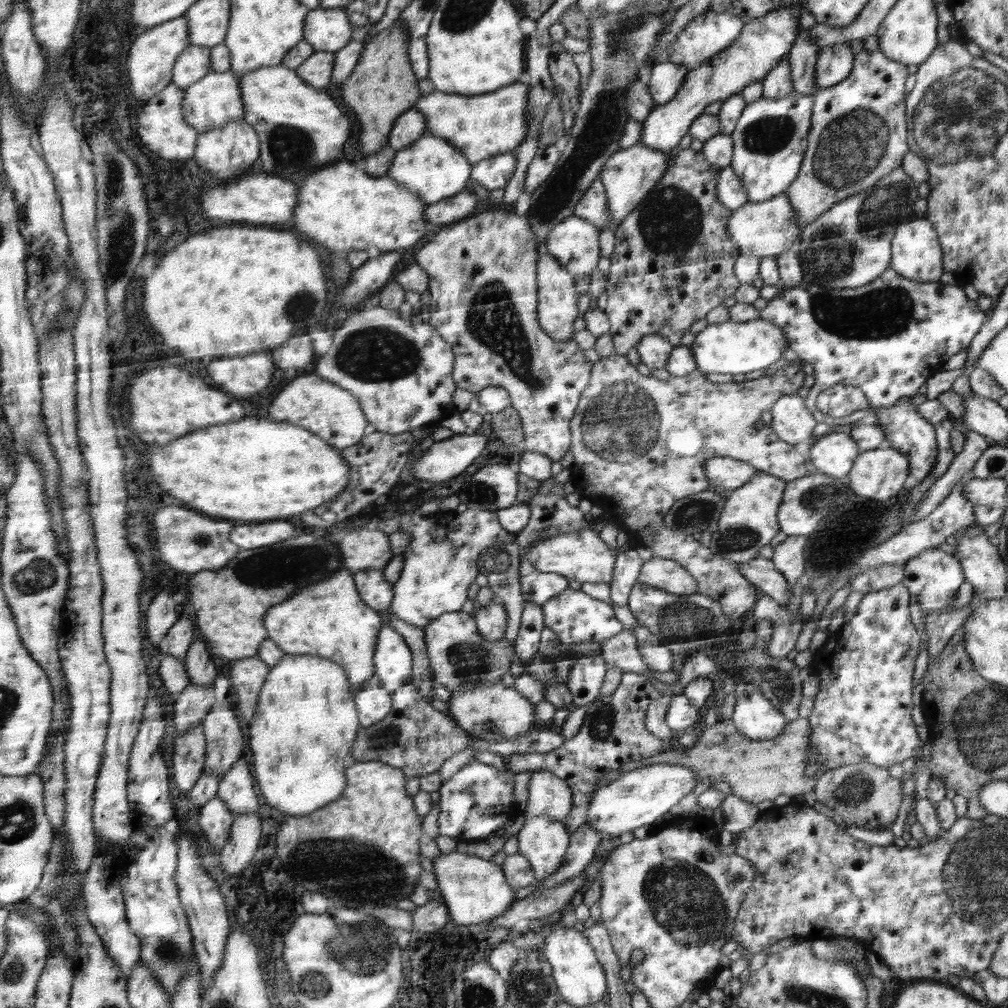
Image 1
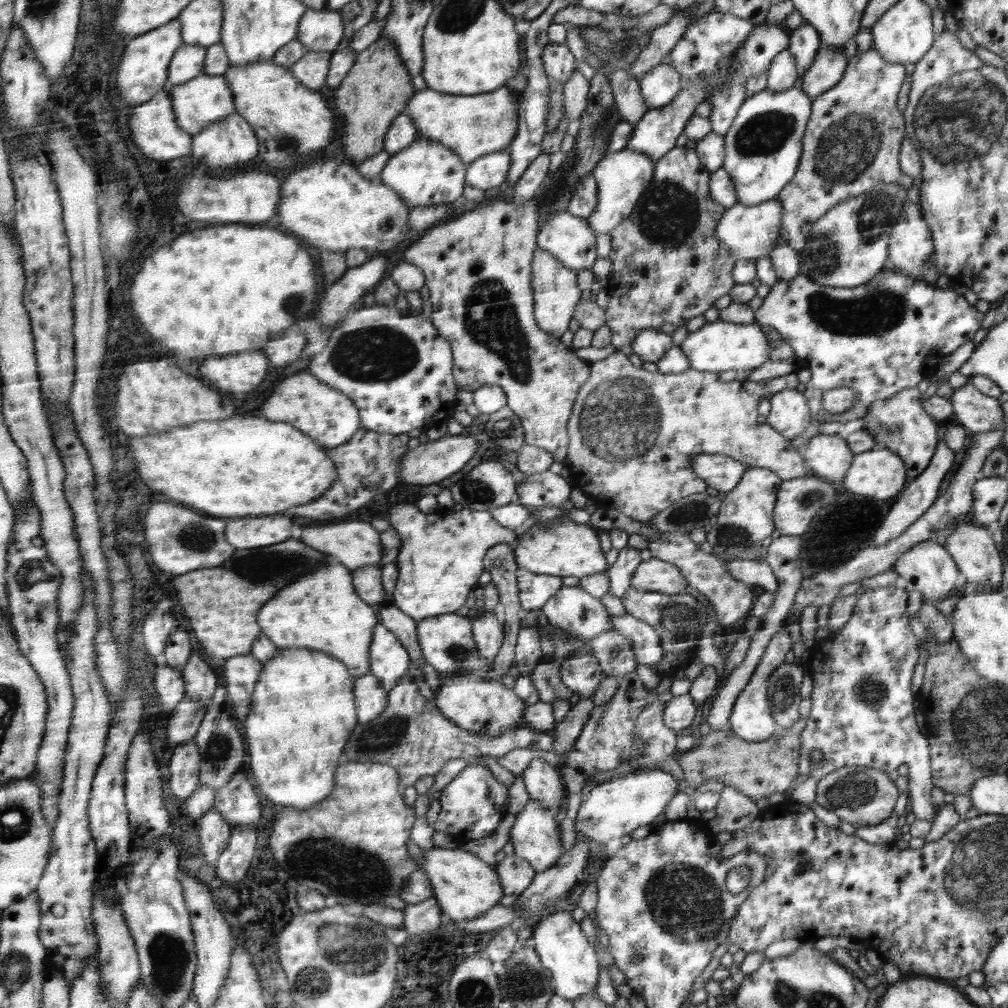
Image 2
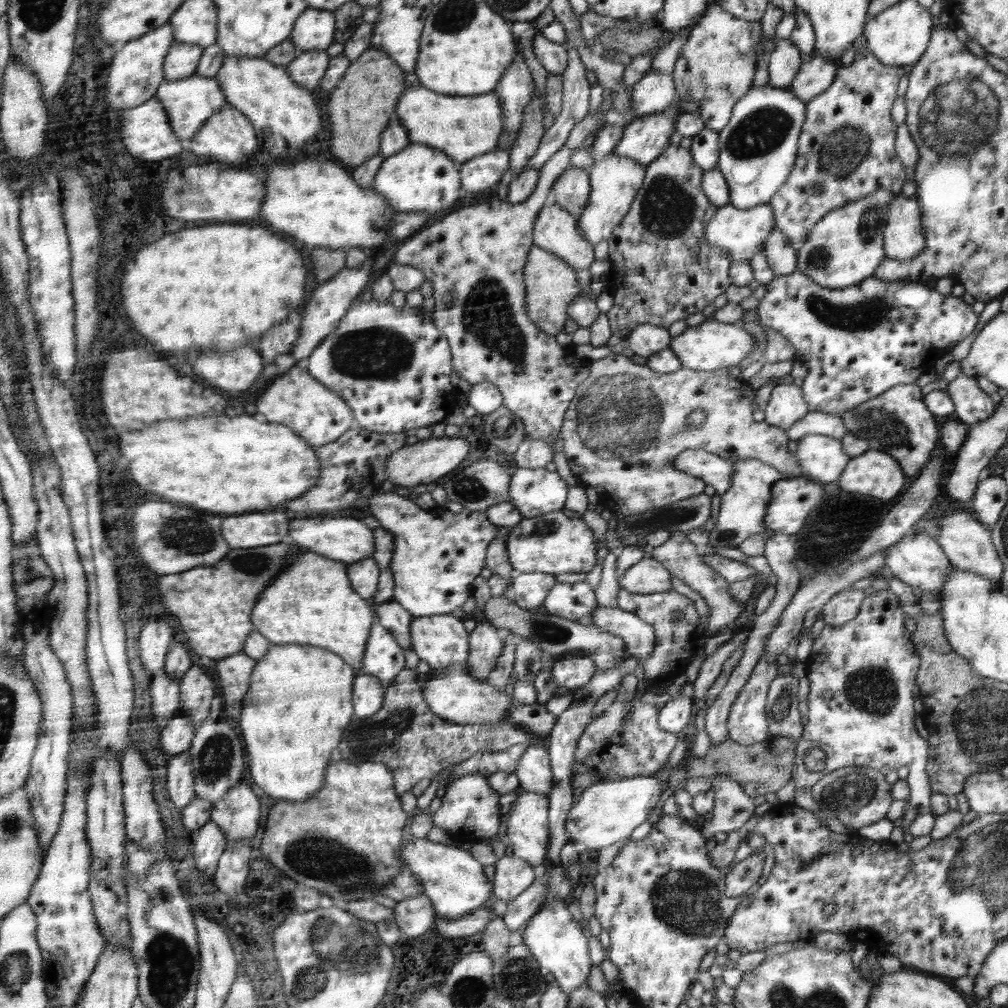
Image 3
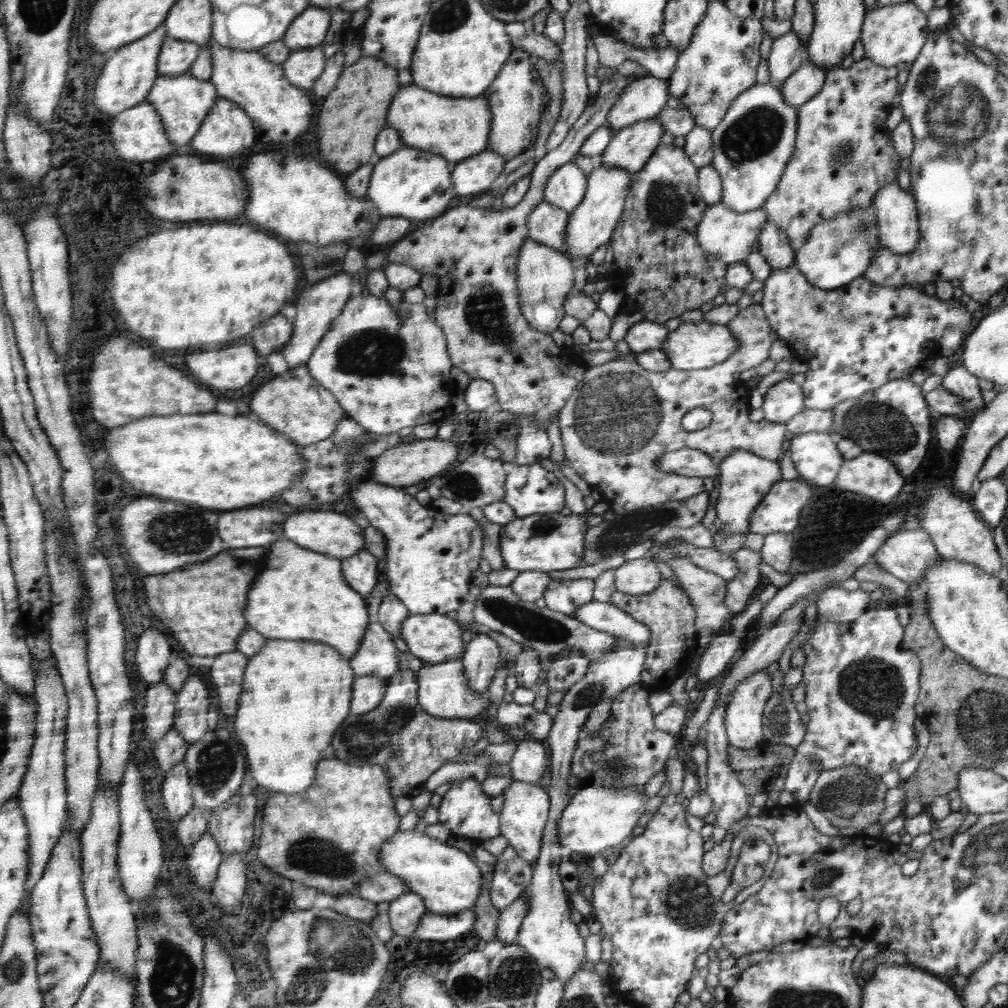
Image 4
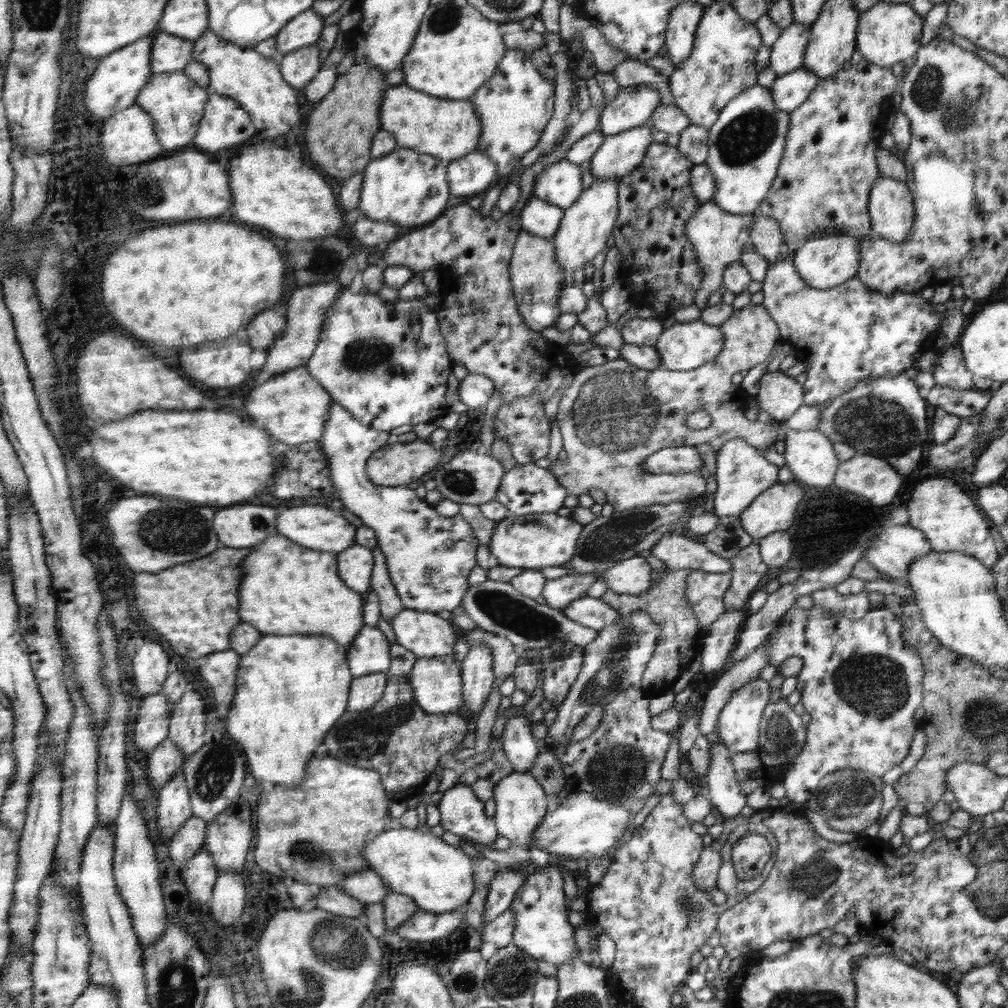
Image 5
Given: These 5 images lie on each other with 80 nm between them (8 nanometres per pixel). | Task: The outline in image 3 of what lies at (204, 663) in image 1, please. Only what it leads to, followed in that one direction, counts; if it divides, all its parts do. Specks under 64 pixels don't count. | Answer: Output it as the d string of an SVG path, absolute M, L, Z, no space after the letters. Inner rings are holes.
M196 662L186 671L181 678L181 709L180 712L190 719L194 731L200 729L200 725L206 722L208 710L210 710L210 700L216 695L216 686L212 684L212 678L206 676Z

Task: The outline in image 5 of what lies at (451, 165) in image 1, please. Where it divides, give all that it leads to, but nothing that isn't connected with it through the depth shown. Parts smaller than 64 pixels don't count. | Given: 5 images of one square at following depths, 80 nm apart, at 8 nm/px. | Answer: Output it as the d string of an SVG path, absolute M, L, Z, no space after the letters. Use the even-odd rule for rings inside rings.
M397 147L390 154L373 159L363 170L363 183L357 213L377 222L392 222L400 227L432 223L442 214L448 200L448 162L441 158L422 154L421 151Z

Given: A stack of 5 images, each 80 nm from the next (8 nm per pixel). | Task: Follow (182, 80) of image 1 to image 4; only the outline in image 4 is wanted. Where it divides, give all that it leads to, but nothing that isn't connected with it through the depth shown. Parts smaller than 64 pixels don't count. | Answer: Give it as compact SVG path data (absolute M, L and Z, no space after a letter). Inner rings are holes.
M168 38L164 42L158 62L161 75L188 73L197 60L202 46L195 42Z

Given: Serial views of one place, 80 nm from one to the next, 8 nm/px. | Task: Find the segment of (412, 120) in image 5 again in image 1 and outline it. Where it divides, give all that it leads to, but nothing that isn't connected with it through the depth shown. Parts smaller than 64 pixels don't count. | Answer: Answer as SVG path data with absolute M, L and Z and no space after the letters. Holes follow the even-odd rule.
M526 79L481 95L448 94L434 89L414 106L425 114L426 134L444 138L475 165L500 153L510 153L529 133L529 84Z

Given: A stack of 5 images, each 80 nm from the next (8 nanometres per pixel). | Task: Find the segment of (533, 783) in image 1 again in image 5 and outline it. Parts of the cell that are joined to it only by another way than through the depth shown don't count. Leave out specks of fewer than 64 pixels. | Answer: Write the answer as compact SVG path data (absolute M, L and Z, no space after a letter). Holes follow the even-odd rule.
M524 716L508 717L497 743L505 752L514 772L528 774L545 745L534 739Z

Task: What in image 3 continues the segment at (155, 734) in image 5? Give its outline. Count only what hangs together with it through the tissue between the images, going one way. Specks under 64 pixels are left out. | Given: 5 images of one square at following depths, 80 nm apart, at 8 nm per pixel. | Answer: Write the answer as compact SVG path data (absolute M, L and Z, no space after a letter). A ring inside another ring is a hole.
M164 668L152 676L150 684L152 695L152 716L154 722L162 730L181 709L181 686Z

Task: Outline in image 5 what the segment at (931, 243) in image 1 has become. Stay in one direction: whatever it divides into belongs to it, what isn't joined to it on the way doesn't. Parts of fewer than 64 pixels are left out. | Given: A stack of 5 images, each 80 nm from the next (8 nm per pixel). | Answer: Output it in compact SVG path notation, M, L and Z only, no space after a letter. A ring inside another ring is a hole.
M878 177L869 196L871 234L902 244L912 234L914 203L907 184L888 177Z

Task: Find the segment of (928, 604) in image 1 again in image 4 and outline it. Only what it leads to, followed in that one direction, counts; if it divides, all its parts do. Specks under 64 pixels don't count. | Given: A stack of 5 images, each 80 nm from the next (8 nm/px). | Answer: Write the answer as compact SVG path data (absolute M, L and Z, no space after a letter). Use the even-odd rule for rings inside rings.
M898 529L873 554L874 562L907 584L922 584L925 570L944 556L924 529Z

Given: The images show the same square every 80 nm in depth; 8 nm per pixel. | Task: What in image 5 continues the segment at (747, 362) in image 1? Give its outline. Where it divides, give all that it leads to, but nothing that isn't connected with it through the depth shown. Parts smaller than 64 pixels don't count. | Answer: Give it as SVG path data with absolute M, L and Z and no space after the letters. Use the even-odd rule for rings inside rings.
M700 319L692 322L676 322L670 328L659 334L655 342L655 349L662 359L662 367L668 370L690 371L714 362L722 354L725 335L722 334L720 326L714 326L702 322Z

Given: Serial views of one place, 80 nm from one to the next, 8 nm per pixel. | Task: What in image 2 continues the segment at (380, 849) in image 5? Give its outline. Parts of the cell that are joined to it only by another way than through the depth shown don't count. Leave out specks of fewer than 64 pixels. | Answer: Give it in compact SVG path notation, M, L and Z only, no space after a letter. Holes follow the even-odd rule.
M434 847L422 851L423 861L420 869L427 874L434 888L434 897L440 905L441 912L448 914L453 921L473 920L502 904L505 893L500 875L474 853L466 852L459 847L455 849Z

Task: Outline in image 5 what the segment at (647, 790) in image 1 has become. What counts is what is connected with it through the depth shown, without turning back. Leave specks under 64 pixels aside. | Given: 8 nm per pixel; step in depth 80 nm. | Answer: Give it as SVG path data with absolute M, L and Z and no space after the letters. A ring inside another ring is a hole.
M589 792L572 793L560 805L555 806L550 814L545 814L541 824L537 826L538 830L534 830L532 846L549 854L578 860L600 856L607 852L610 846L614 846L616 840L622 838L630 820L632 816L626 808L622 808L622 804L598 799ZM614 805L618 805L618 808L614 808Z

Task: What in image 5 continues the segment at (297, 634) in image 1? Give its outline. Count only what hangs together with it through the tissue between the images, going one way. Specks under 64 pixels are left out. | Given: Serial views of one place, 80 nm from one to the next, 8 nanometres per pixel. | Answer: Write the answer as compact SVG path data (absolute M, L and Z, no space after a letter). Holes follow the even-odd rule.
M278 534L249 549L254 550L254 554L249 554L246 566L242 566L244 576L241 578L240 591L237 594L242 621L250 623L262 634L328 635L346 650L352 645L357 634L364 628L364 604L360 593L346 586L338 574L336 554L298 546L292 540Z

